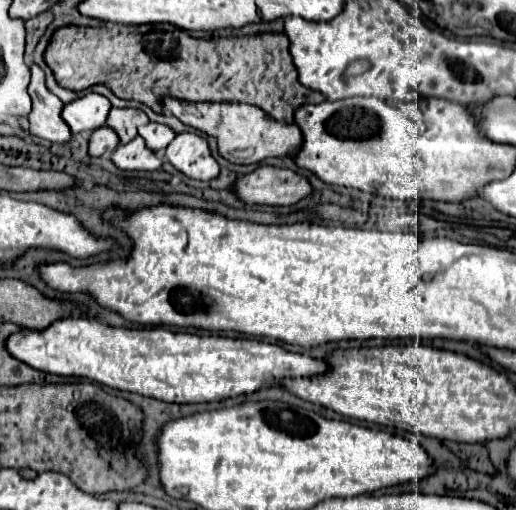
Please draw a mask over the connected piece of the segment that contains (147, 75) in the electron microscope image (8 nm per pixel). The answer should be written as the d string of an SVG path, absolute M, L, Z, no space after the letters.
M106 24L100 28L82 28L82 26L62 26L58 28L46 50L44 62L54 72L56 82L68 90L86 90L92 84L108 86L118 98L136 100L150 106L156 112L162 112L160 96L182 98L188 102L248 102L264 112L272 114L278 122L292 122L294 108L300 104L320 104L324 102L322 92L312 92L310 88L298 82L298 70L288 52L288 38L278 32L264 32L252 36L218 36L218 38L192 38L184 30L172 24L144 24L144 26L124 26L124 24Z

